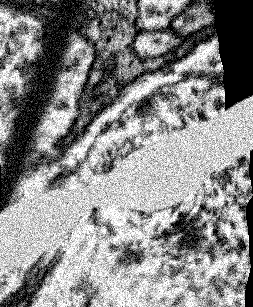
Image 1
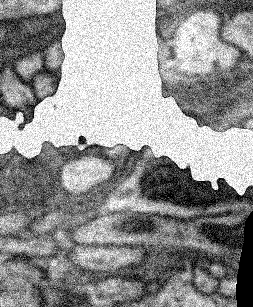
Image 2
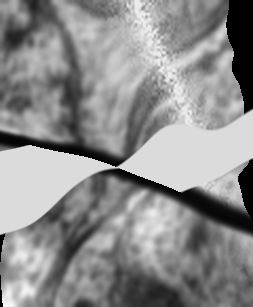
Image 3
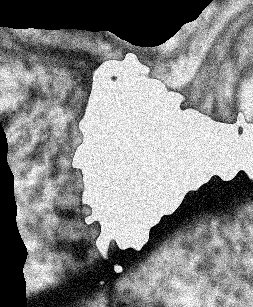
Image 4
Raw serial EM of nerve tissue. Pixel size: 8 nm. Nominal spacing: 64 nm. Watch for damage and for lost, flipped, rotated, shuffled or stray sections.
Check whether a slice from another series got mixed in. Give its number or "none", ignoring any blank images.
2

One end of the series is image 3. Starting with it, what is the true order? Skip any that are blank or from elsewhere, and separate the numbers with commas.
3, 1, 4

